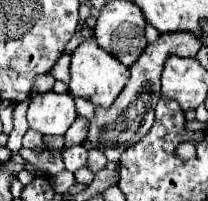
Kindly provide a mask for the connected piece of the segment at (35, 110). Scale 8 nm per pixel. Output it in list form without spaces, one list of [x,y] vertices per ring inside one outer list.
[[[53,91],[45,95],[33,95],[27,111],[29,127],[43,135],[65,135],[71,123],[77,119],[75,103],[69,93],[57,95]]]

